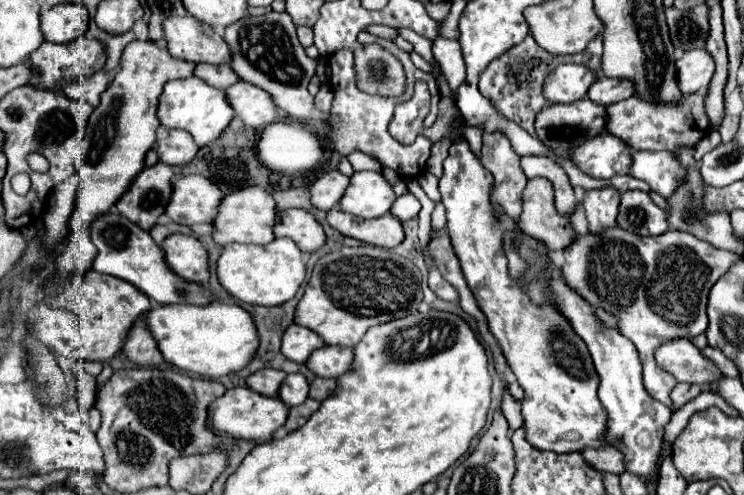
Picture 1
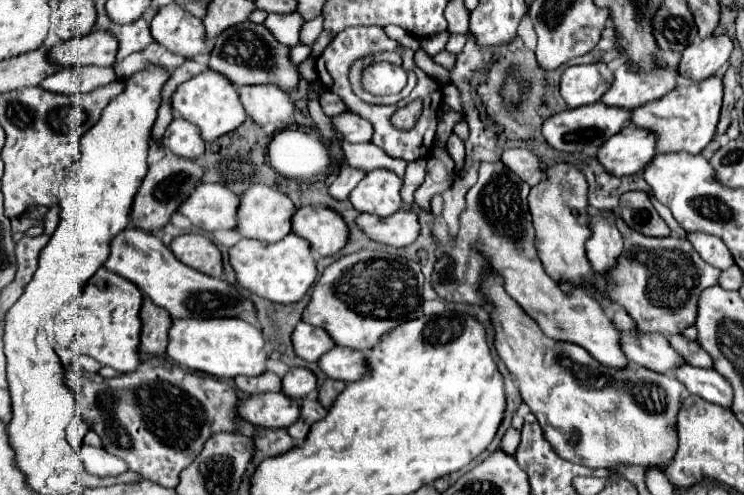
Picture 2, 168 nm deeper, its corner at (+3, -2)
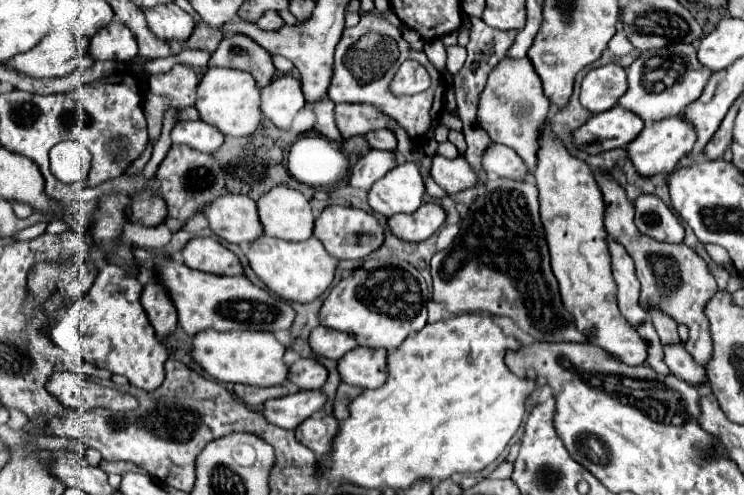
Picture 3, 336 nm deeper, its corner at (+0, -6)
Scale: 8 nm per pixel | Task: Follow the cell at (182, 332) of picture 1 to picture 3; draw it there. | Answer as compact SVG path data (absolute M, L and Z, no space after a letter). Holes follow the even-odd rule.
M203 330L193 336L189 352L193 362L219 382L241 382L249 386L277 386L287 382L287 366L283 362L285 346L271 332Z

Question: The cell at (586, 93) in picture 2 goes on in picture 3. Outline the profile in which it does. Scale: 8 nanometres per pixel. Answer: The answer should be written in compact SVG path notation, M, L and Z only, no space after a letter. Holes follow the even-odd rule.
M607 64L593 68L581 82L579 102L589 112L603 112L617 104L619 96L627 90L625 68L619 64Z

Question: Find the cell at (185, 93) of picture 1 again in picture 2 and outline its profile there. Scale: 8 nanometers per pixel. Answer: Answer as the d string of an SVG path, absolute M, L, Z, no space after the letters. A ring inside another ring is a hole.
M204 70L198 76L194 76L192 80L184 82L172 96L172 108L176 114L180 114L188 122L196 124L206 142L212 142L218 136L236 130L246 120L246 112L240 102L236 84L232 84L228 78L224 78L216 70Z

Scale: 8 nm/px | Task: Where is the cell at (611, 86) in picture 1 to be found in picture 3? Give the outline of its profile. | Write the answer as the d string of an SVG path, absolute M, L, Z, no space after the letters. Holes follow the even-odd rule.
M665 46L663 50L643 52L629 68L627 68L627 90L619 98L619 106L647 120L663 120L669 116L677 116L683 108L699 98L703 86L707 84L711 72L703 70L695 58L695 46Z

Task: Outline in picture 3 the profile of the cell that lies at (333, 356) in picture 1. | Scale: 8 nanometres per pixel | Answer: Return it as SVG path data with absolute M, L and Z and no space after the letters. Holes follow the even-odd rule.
M353 348L337 360L337 370L343 382L359 388L379 388L385 382L387 364L385 350L379 348Z

